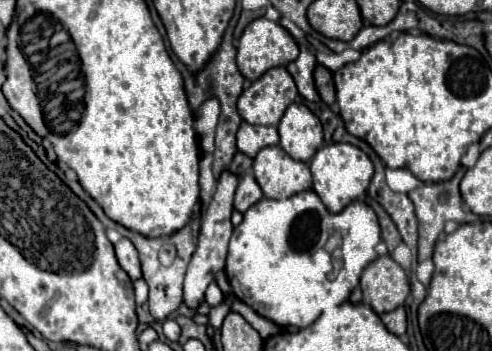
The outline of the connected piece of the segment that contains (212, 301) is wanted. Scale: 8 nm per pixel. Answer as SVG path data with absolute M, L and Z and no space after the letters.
M213 281L209 287L207 287L207 291L205 291L205 303L209 303L211 307L213 305L217 305L217 303L221 303L223 301L223 293L221 293L221 289L217 287L217 283Z

